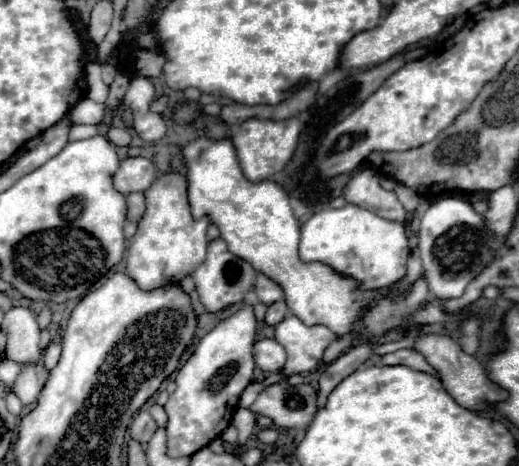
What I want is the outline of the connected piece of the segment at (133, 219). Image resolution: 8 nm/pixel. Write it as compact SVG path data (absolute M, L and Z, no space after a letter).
M132 192L126 196L128 202L128 216L126 216L126 226L124 226L124 234L126 238L132 238L136 232L136 226L140 222L140 218L144 216L146 204L144 204L144 194L142 192Z

